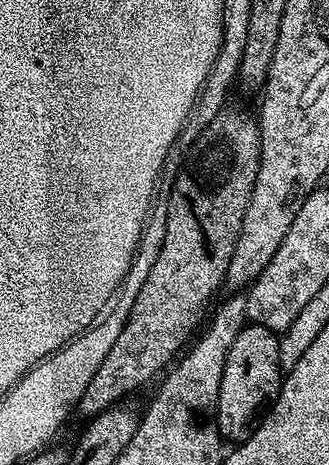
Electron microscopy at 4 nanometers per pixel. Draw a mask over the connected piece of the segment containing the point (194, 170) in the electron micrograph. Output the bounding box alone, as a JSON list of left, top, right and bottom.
[75,110,260,418]

